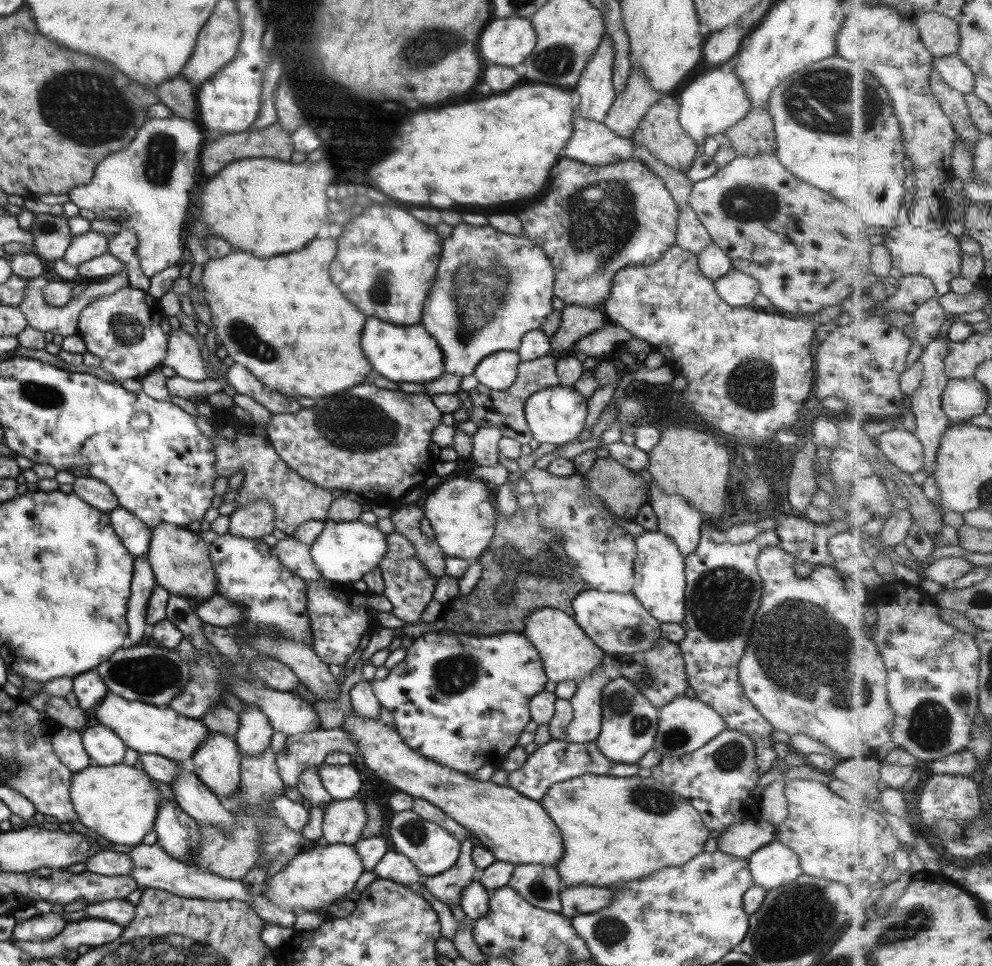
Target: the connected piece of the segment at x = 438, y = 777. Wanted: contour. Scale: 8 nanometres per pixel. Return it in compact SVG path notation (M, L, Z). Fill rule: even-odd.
M353 711L345 716L341 731L345 731L363 758L365 768L397 792L411 798L425 800L436 806L472 836L475 836L497 861L512 865L551 865L563 854L560 830L547 816L544 808L529 798L524 798L509 787L490 781L473 780L464 773L441 766L418 752L411 750L403 739L380 719L367 720L355 716Z

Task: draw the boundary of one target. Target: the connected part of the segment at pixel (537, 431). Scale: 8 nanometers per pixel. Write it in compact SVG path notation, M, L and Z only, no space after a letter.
M561 384L538 390L524 402L524 419L531 431L532 439L540 444L566 445L575 442L583 430L583 421L587 416L586 400L576 392L573 386Z

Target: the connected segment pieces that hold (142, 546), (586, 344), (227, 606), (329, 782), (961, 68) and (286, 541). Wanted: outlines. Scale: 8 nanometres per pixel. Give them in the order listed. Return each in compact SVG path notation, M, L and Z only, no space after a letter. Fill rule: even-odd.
M117 507L108 512L110 525L119 542L132 558L146 554L150 543L150 529L127 509Z
M606 320L599 330L578 339L575 350L583 352L585 356L591 356L594 359L601 358L603 354L611 352L613 346L623 345L631 338L633 336L626 330Z
M213 594L207 600L199 603L194 608L197 618L209 626L219 626L219 628L231 628L233 624L244 621L242 608L224 599L224 596Z
M322 763L318 766L317 777L333 801L354 798L360 790L359 776L351 765L335 766Z
M958 54L936 57L934 68L941 73L943 80L955 90L965 94L974 92L976 81L974 72Z
M293 534L278 540L272 546L277 560L288 572L304 581L318 581L324 579L315 568L315 563L310 557L309 547L299 542Z

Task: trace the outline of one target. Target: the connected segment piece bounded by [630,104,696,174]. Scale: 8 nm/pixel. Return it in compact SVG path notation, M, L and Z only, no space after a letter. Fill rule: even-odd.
M654 104L650 106L649 110L643 115L643 118L639 121L639 124L635 127L630 137L634 143L645 149L653 158L656 158L659 163L673 168L675 172L678 171L684 174L696 156L696 144L679 126L677 117L677 104L675 106Z

